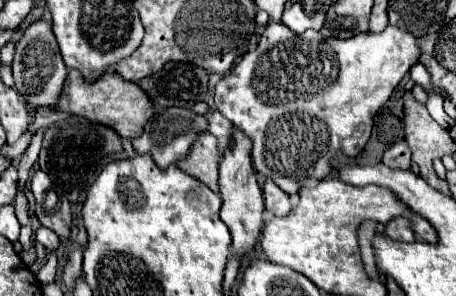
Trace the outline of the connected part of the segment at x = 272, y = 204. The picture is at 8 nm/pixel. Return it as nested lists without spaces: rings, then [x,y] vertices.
[[[265,181],[263,185],[263,197],[265,197],[265,209],[271,215],[285,217],[291,211],[291,199],[287,193],[283,193],[273,181]]]

